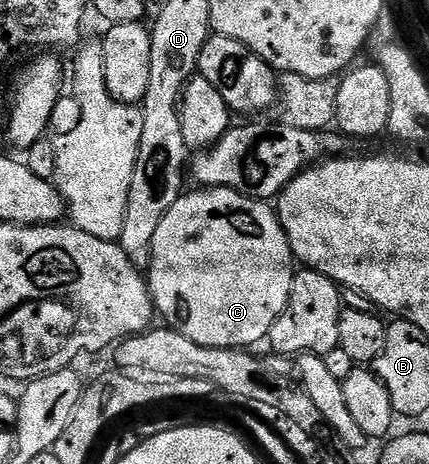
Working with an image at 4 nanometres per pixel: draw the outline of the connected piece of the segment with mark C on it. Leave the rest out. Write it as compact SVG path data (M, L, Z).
M195 187L184 192L182 197L169 207L165 218L161 219L153 237L153 255L147 266L148 285L151 291L151 299L155 304L156 312L166 320L170 328L176 329L185 339L193 339L193 343L201 343L201 347L221 347L222 349L247 349L255 347L258 341L268 340L273 323L285 311L289 303L289 295L293 287L293 279L297 272L296 262L293 260L291 244L285 235L282 223L279 222L279 214L268 202L258 201L256 197L247 197L236 189L209 189L206 187Z

